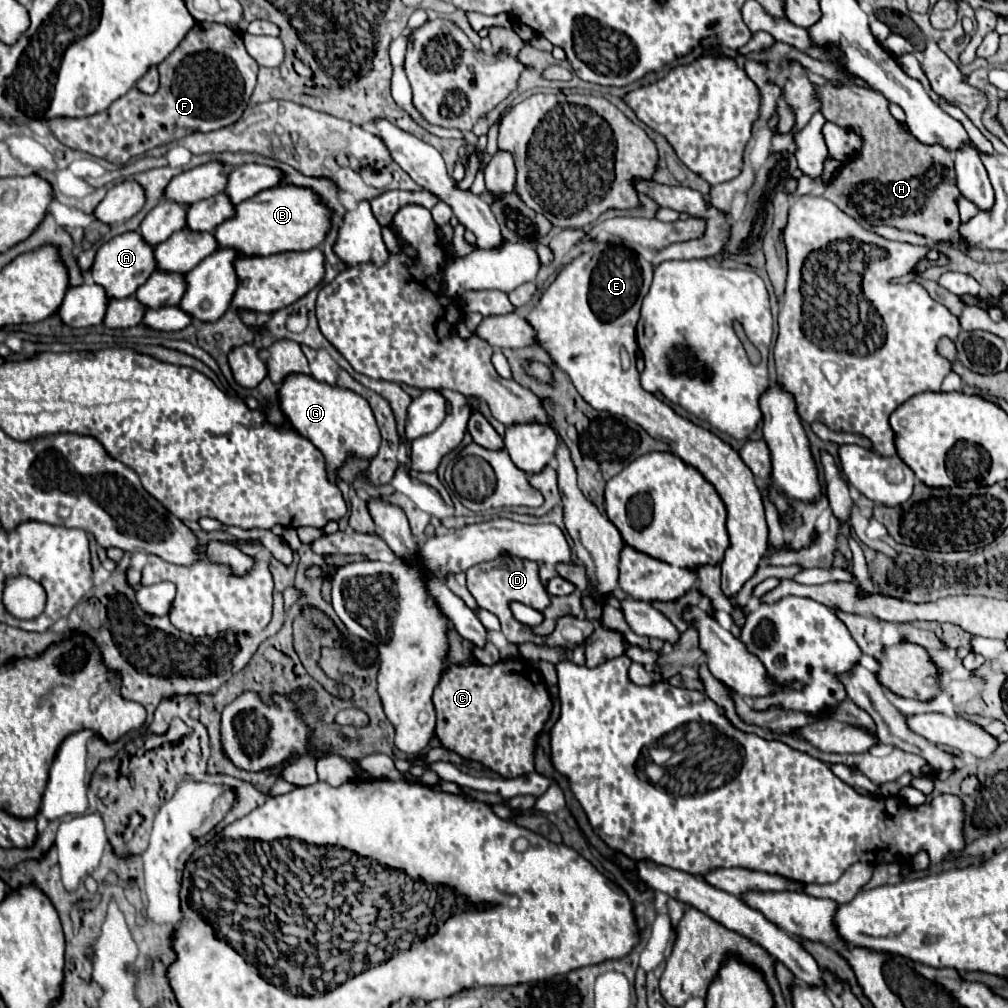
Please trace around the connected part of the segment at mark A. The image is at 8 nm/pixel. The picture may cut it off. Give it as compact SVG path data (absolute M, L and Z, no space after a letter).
M122 233L108 243L104 243L94 259L94 265L90 269L92 281L100 287L104 287L106 295L110 299L124 299L136 293L136 289L156 271L156 261L154 261L154 247L146 245L138 233Z

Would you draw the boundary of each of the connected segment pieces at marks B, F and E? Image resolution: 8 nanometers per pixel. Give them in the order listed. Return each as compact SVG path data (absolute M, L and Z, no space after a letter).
M274 187L256 193L254 197L238 203L234 207L236 215L222 221L214 229L214 239L220 249L228 247L238 253L238 257L252 257L252 255L274 255L274 253L284 253L284 251L306 251L312 247L320 247L328 229L330 229L330 209L320 201L318 195L314 195L310 189L302 187Z
M196 23L180 45L160 63L160 89L154 95L146 95L134 87L102 113L80 119L54 117L46 119L46 123L62 145L114 165L124 165L136 155L180 141L194 131L206 133L236 123L256 87L258 69L240 33L220 23Z
M596 245L592 251L578 255L570 265L566 265L558 277L552 281L552 285L542 293L540 301L534 305L534 309L526 315L526 323L534 327L536 331L536 343L550 355L554 365L558 365L562 371L568 373L574 387L582 395L582 399L594 407L596 411L606 411L612 415L628 417L630 421L638 423L650 437L664 441L672 447L674 455L678 455L684 463L696 467L720 493L726 509L728 509L728 535L730 535L730 549L724 555L724 561L720 565L722 571L722 593L726 597L736 597L736 593L742 589L742 585L754 577L758 563L768 551L768 525L764 519L764 505L760 491L754 485L754 477L750 477L750 469L742 465L742 459L738 453L720 441L710 431L694 425L692 421L676 415L666 403L662 403L656 395L648 393L640 385L640 377L636 371L636 321L640 315L642 297L648 293L650 281L652 281L652 265L640 263L638 255L622 245Z

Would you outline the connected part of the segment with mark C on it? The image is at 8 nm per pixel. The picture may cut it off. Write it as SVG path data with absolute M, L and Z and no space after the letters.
M524 657L494 665L448 665L434 687L436 737L440 743L472 761L480 761L506 779L534 771L534 749L552 713L552 699L538 669Z

